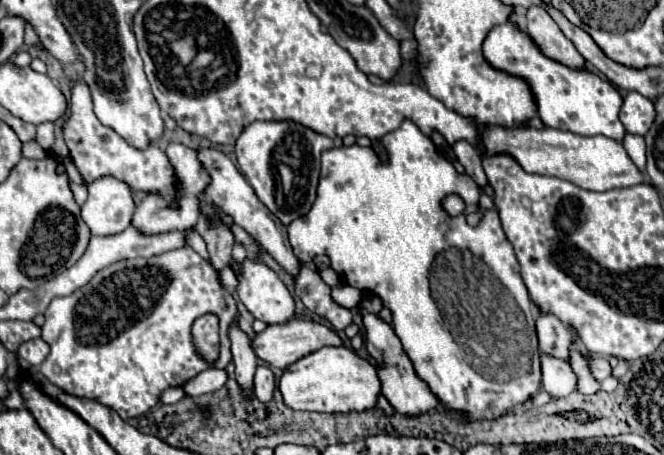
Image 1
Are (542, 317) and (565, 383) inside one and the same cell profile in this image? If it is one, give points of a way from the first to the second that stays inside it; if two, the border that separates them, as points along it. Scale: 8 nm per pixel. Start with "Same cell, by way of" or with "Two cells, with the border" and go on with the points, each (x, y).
Two cells, with the border (540, 353), (552, 354), (557, 358), (562, 358), (563, 360), (568, 361)

